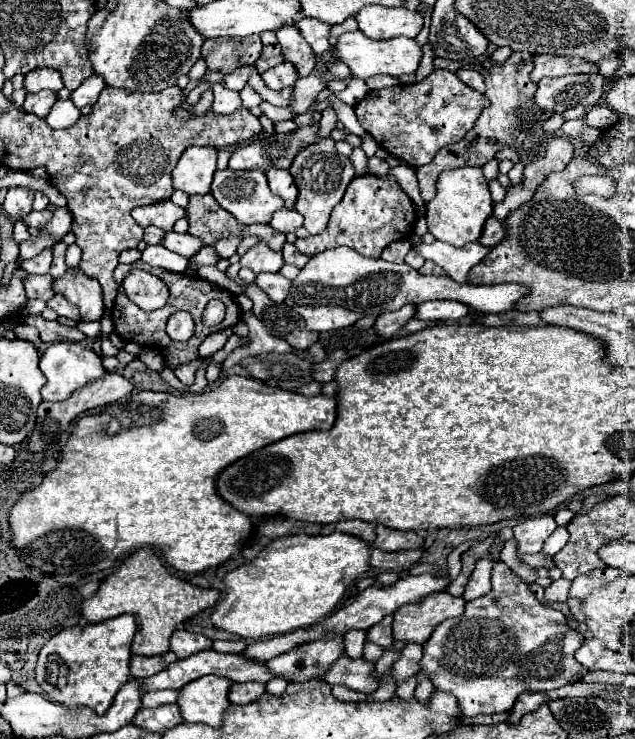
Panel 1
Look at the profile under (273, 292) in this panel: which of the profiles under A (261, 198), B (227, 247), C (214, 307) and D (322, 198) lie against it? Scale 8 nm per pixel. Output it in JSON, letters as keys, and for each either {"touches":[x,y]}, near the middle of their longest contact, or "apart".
{"A":"apart","B":"apart","C":"apart","D":"apart"}

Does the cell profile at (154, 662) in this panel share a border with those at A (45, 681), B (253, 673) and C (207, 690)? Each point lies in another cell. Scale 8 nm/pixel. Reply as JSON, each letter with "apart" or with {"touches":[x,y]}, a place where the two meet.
{"A":{"touches":[129,666]},"B":{"touches":[159,672]},"C":"apart"}

